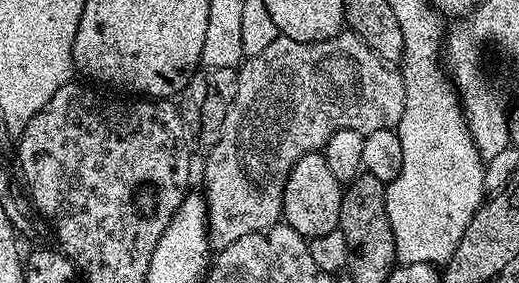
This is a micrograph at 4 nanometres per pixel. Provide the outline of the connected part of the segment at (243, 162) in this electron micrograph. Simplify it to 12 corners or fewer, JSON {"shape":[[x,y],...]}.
{"shape":[[357,34],[279,35],[209,149],[211,249],[282,220],[336,130],[397,129],[401,71]]}

